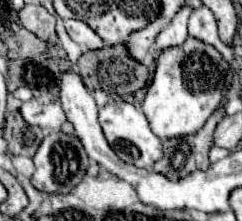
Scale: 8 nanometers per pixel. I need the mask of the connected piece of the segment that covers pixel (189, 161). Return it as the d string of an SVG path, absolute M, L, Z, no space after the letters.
M223 105L215 109L217 115L209 117L209 121L193 135L175 137L163 143L163 159L155 161L153 169L167 177L185 177L195 169L207 169L209 165L209 149L213 147L213 131L221 117L225 115Z

